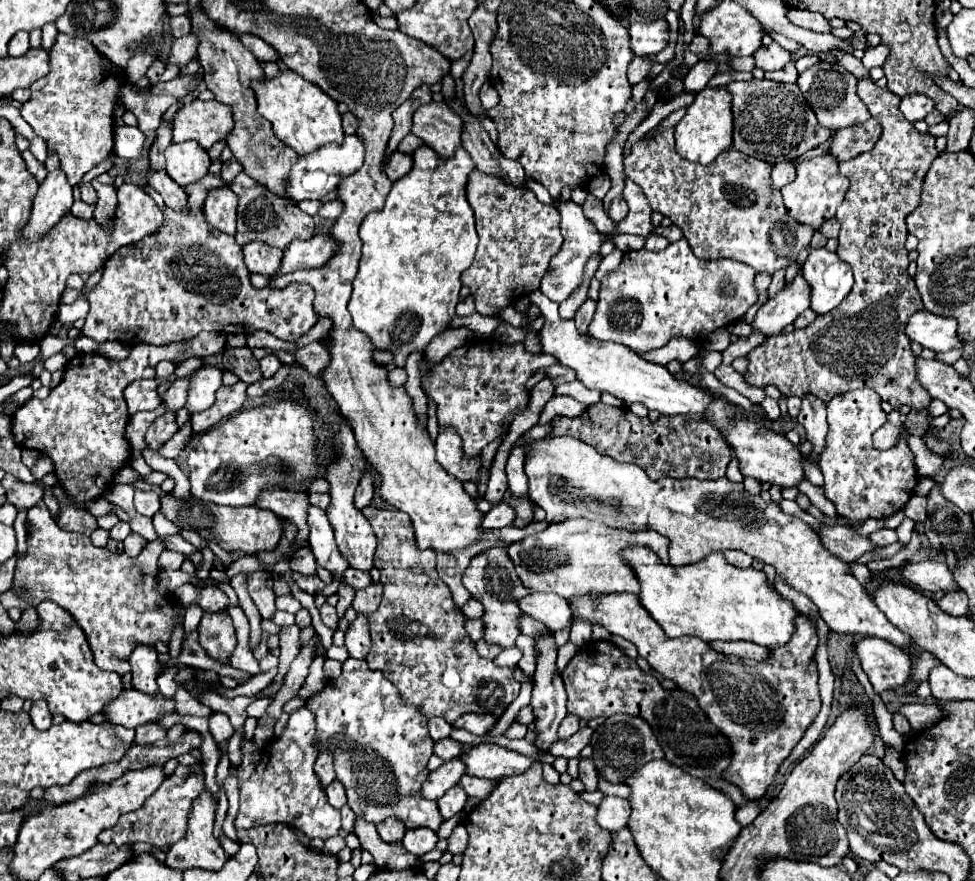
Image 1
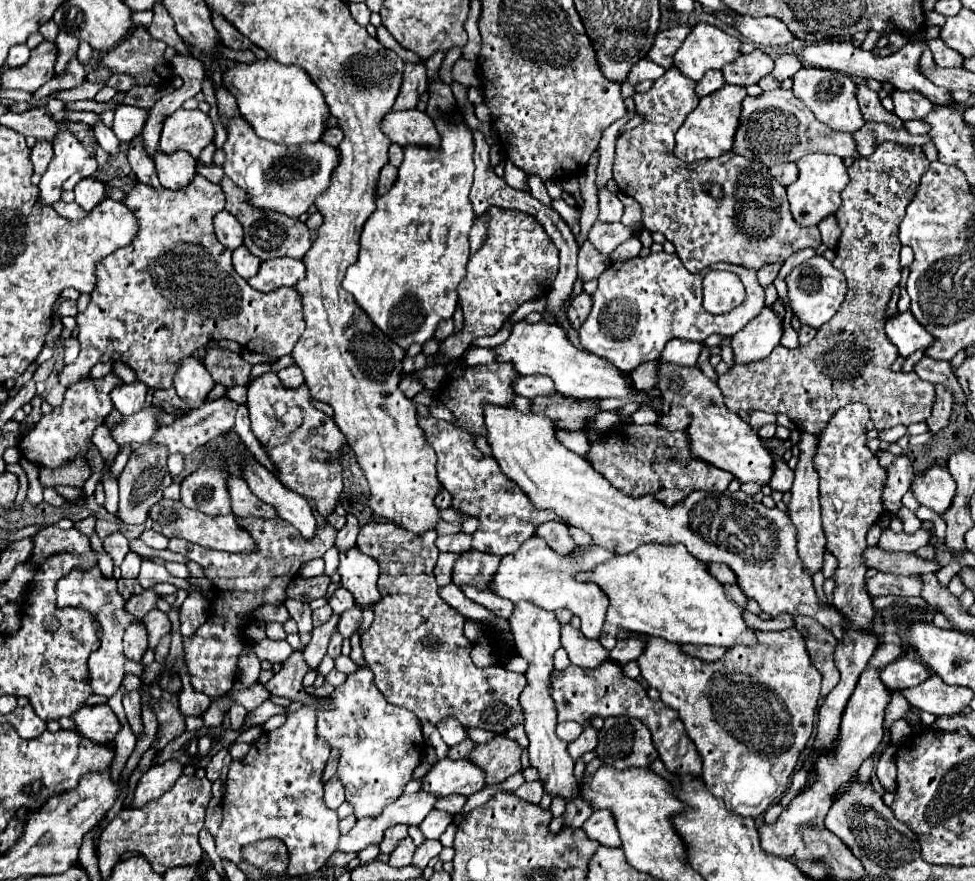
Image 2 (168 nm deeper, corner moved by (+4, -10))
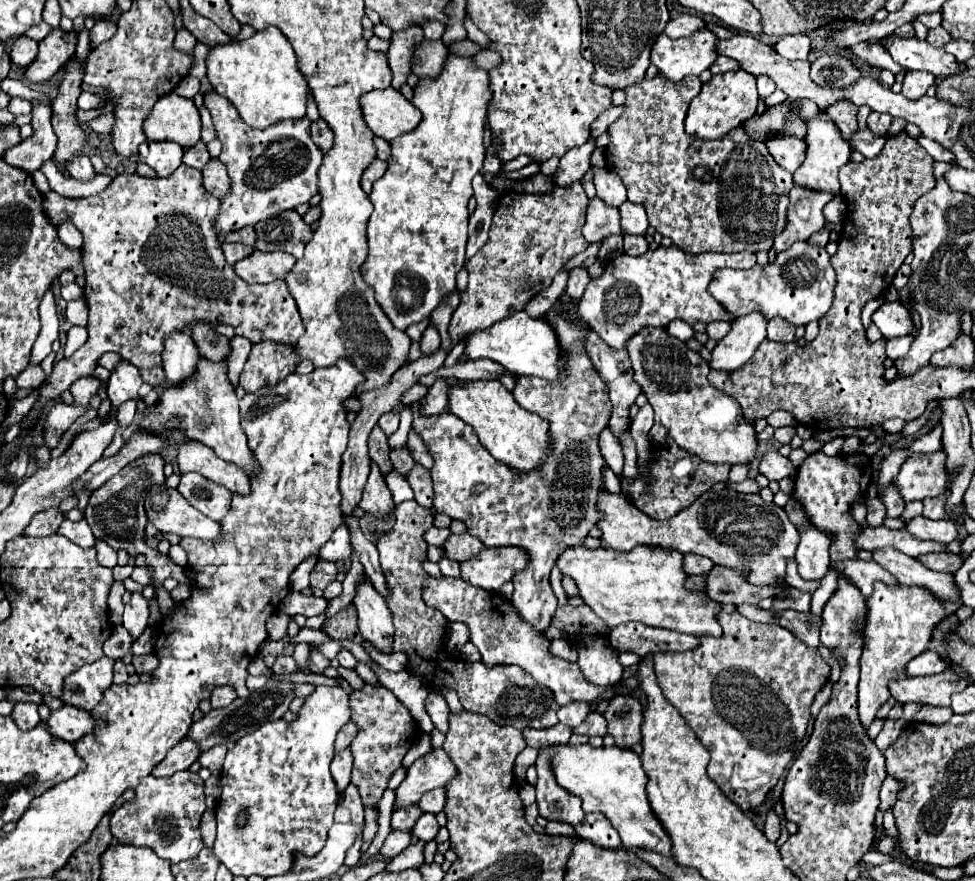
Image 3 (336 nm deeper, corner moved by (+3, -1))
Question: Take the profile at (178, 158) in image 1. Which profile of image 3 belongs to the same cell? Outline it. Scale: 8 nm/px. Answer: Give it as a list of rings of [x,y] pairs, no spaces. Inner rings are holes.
[[[148,140],[140,146],[138,160],[154,168],[158,176],[166,178],[174,174],[174,170],[182,164],[182,156],[184,156],[184,148],[180,148],[180,144],[172,144],[172,142],[160,144]]]

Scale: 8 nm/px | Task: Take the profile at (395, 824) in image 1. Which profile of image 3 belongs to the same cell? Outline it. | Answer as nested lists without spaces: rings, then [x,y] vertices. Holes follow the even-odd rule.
[[[406,806],[406,808],[394,810],[392,812],[392,830],[410,832],[420,814],[422,814],[422,810],[418,806]]]

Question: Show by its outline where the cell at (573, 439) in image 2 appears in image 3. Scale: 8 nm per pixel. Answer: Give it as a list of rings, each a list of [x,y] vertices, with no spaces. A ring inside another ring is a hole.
[[[608,465],[603,468],[602,474],[605,487],[609,492],[623,494],[619,479],[615,476]]]

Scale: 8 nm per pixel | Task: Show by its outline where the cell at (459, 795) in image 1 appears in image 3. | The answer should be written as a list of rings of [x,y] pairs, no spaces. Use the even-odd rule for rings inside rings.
[[[424,812],[424,814],[420,816],[420,820],[416,820],[416,824],[414,824],[414,828],[412,828],[412,832],[414,832],[420,840],[424,840],[424,842],[434,840],[436,834],[438,834],[438,830],[440,830],[440,826],[438,826],[438,822],[436,822],[436,816],[430,814],[430,812]]]

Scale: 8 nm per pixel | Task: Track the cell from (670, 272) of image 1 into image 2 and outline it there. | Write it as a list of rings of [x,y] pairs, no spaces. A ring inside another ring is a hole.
[[[665,251],[651,253],[649,257],[615,261],[599,277],[591,313],[579,327],[583,347],[589,353],[611,361],[617,369],[631,373],[641,363],[657,361],[669,339],[679,337],[703,343],[703,339],[713,333],[733,337],[765,307],[765,291],[757,281],[755,269],[737,267],[731,263],[715,263],[715,269],[737,273],[747,289],[747,299],[725,315],[711,315],[701,305],[701,283],[709,269],[693,275],[683,267],[677,255],[669,255]]]

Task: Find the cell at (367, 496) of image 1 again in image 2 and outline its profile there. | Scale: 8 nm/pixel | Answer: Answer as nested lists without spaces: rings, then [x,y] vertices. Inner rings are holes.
[[[347,515],[347,525],[339,531],[339,535],[337,535],[337,539],[335,539],[337,549],[343,553],[343,551],[355,547],[357,533],[359,533],[359,521],[357,521],[353,515]]]

